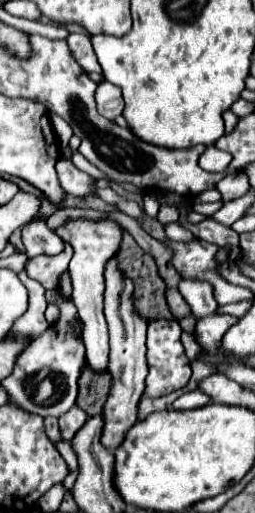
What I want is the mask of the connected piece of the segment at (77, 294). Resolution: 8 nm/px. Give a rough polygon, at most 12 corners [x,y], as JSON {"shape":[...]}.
{"shape":[[110,218],[54,230],[74,250],[72,302],[84,322],[88,366],[108,368],[104,262],[120,248]]}

